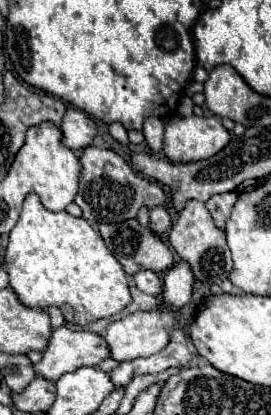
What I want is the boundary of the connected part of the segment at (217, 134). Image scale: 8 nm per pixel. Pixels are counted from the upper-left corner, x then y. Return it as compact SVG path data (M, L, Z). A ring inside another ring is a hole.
M181 117L165 127L163 153L171 163L189 163L213 157L231 141L217 117Z

